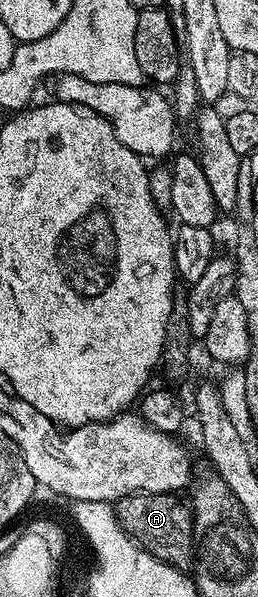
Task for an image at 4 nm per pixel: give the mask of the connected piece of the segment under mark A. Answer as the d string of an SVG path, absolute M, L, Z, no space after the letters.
M131 493L115 502L114 508L118 523L141 549L162 563L184 571L189 568L187 565L191 561L197 560L198 554L196 536L192 530L192 511L180 499L170 493Z

